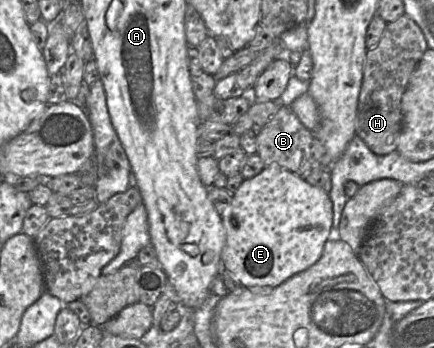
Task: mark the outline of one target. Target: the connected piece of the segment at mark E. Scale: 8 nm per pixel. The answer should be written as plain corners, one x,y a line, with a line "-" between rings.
272,163
256,176
244,179
233,194
230,207
221,215
225,229
225,244
221,252
221,267
246,288
275,288
292,276
314,265
322,256
331,233
333,204
329,194
277,163

